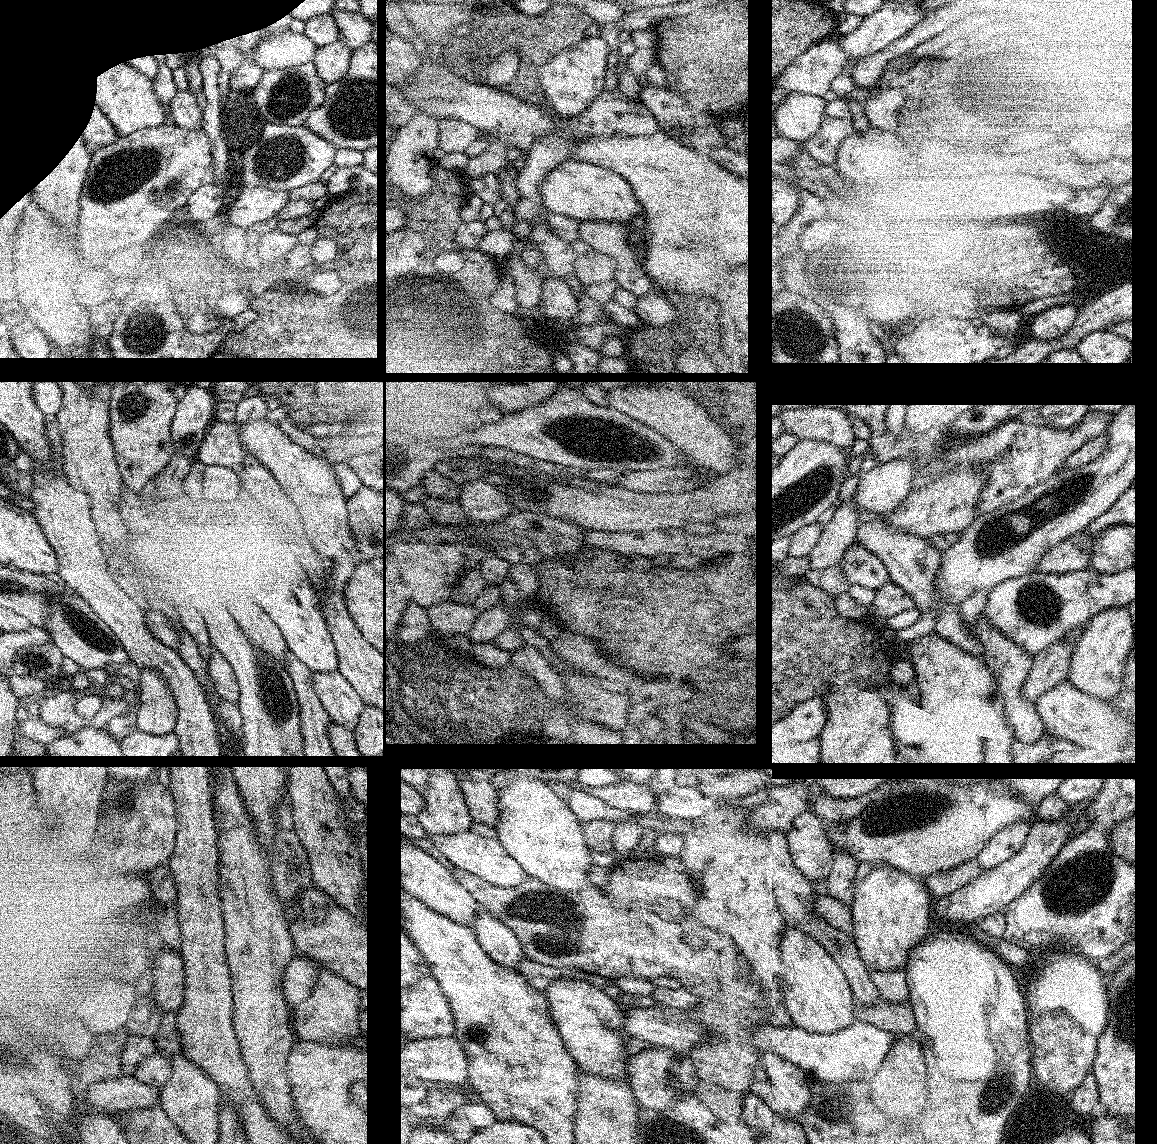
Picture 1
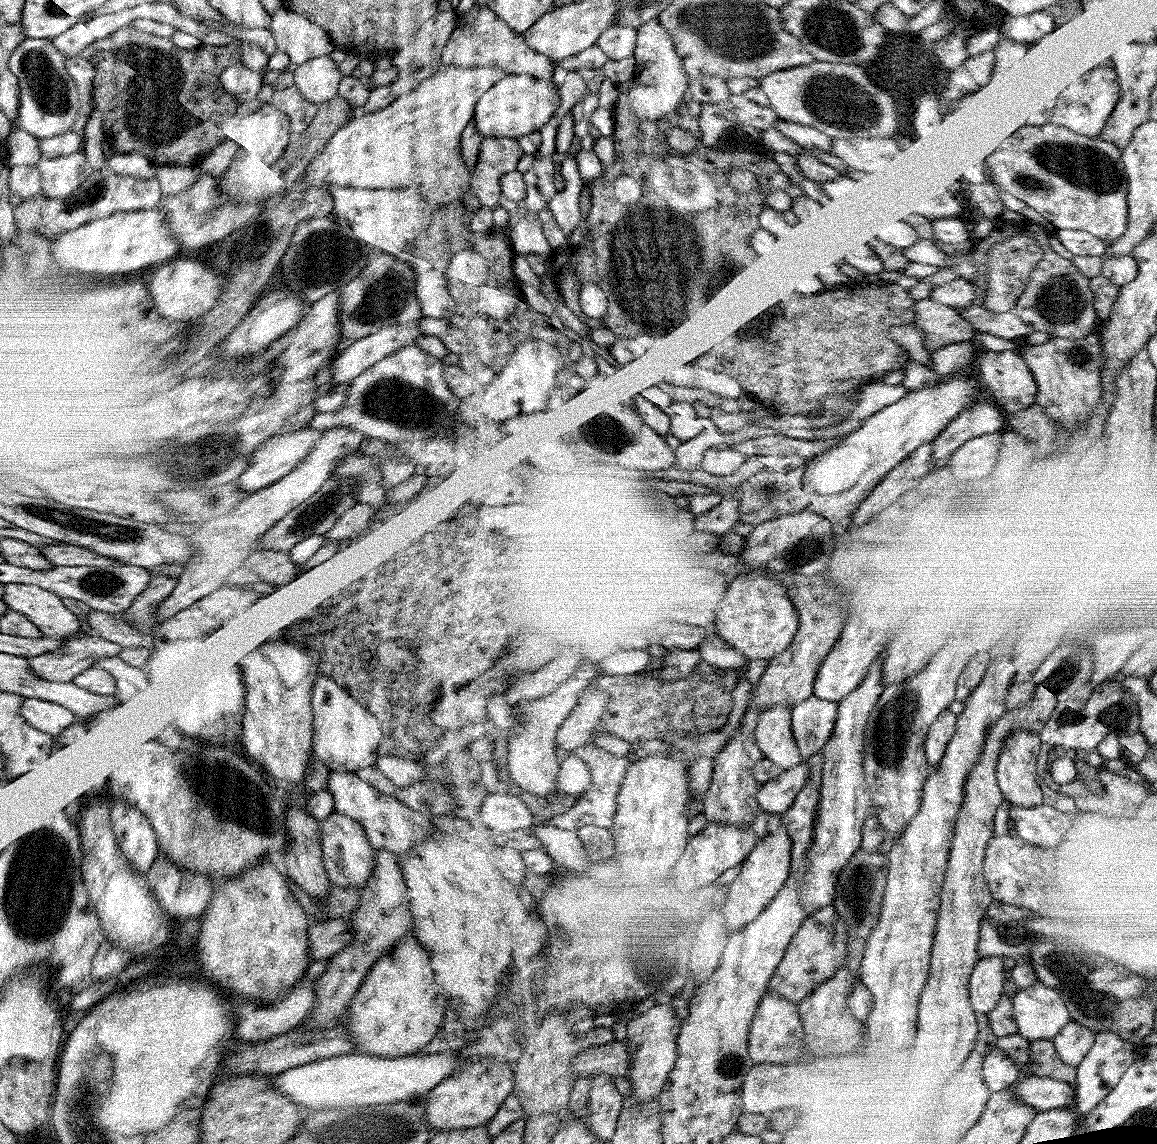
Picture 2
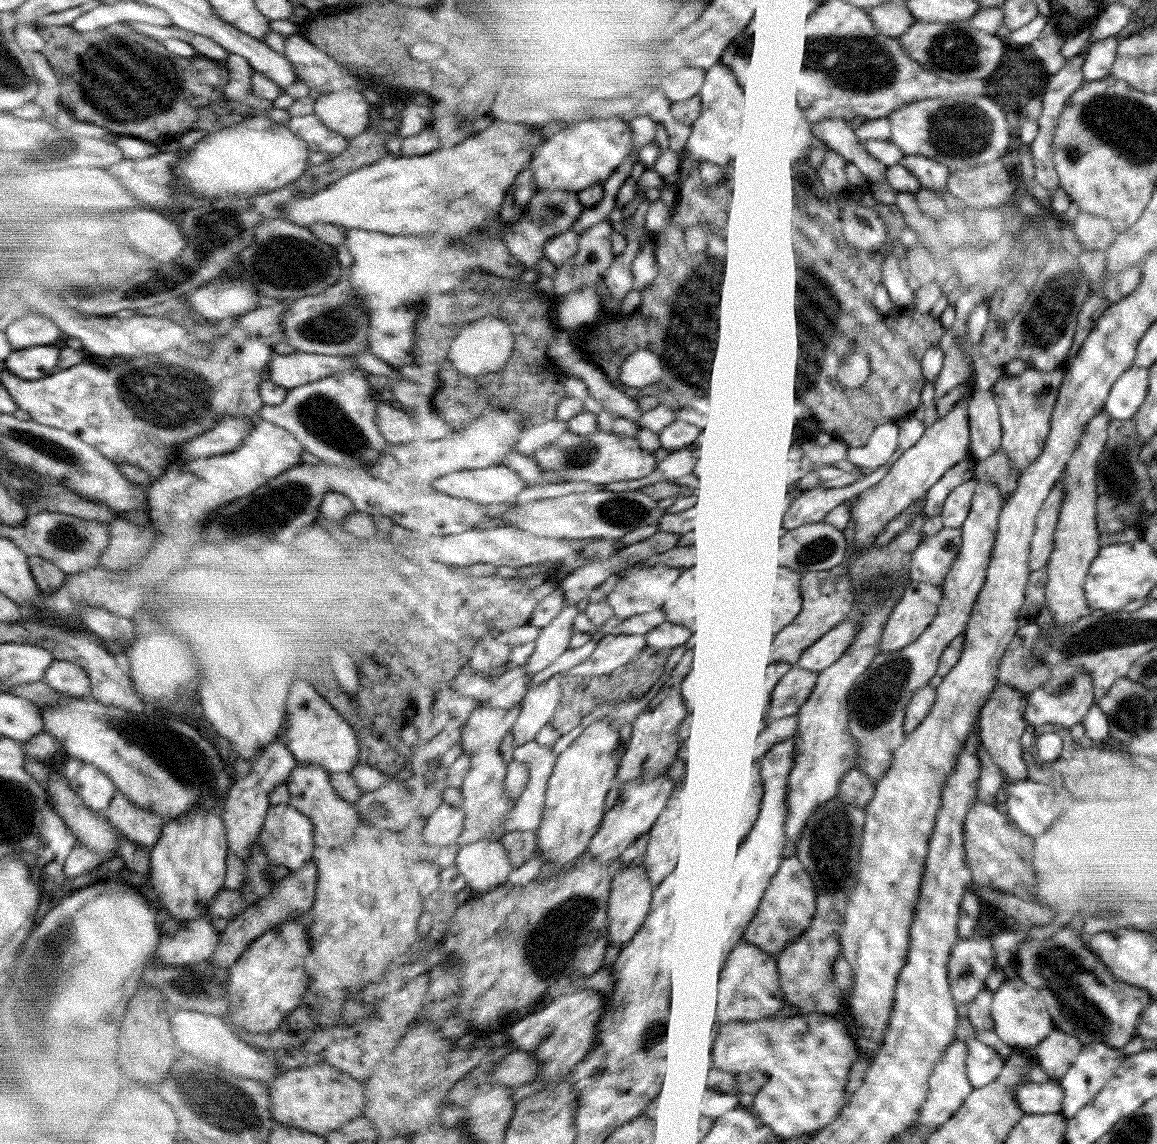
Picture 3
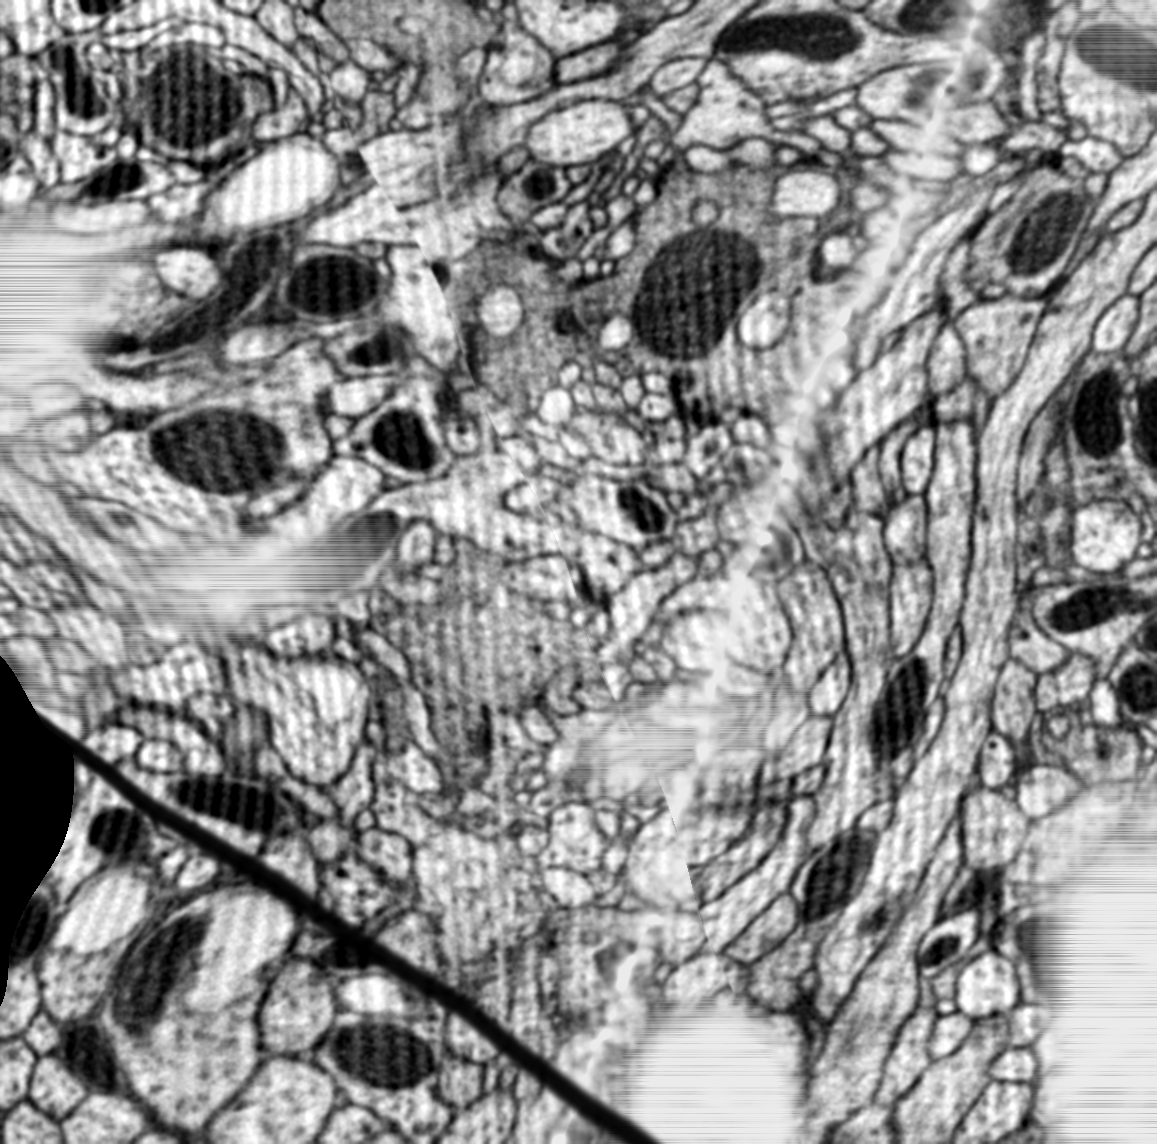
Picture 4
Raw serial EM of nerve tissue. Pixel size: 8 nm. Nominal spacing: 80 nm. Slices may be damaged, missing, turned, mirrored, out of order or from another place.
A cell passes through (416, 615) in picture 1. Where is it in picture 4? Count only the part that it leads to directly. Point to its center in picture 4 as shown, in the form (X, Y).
(741, 681)

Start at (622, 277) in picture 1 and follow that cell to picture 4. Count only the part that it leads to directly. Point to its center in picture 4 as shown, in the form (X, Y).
(539, 185)

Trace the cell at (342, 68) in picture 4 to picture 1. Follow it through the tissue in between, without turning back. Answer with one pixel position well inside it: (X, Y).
(797, 119)

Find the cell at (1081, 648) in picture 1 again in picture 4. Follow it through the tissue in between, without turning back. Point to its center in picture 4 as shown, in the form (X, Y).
(93, 630)

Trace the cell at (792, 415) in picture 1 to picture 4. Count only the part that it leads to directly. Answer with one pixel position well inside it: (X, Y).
(352, 398)

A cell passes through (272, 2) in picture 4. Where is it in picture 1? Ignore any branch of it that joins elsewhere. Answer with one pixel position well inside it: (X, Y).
(880, 29)

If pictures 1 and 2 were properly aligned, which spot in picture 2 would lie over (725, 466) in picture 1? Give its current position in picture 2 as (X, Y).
(501, 409)

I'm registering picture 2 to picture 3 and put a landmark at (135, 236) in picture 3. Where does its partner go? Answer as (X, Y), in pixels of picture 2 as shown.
(156, 298)

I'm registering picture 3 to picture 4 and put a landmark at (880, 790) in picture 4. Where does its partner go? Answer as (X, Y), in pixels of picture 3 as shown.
(862, 756)

